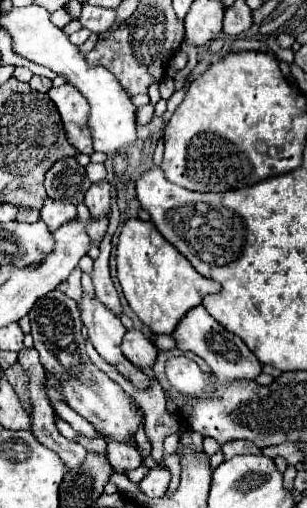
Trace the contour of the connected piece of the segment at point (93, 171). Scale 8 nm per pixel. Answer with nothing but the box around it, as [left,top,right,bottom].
[85,162,107,182]

